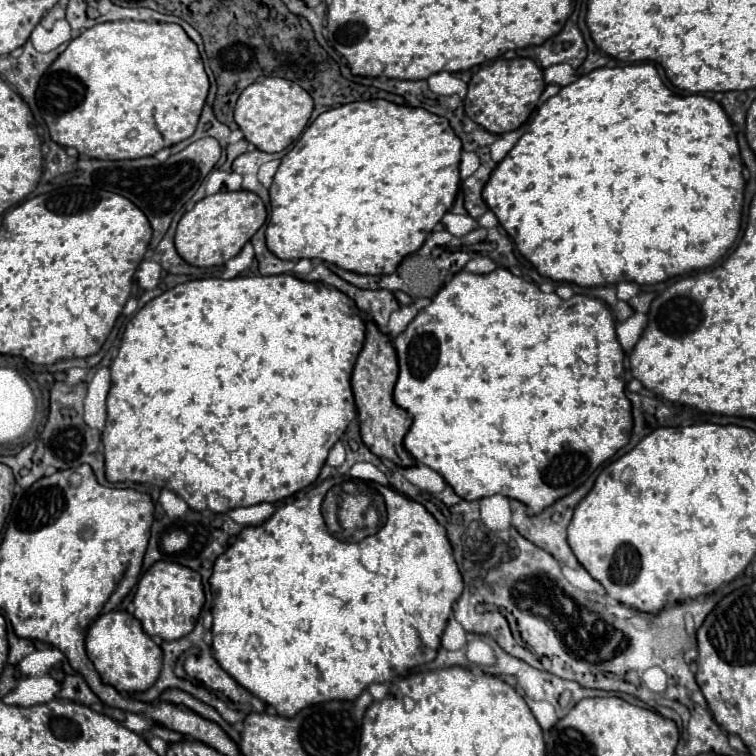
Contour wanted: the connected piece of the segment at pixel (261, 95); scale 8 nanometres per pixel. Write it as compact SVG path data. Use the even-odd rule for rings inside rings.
M265 77L263 81L251 83L237 99L235 123L243 131L245 139L259 151L277 153L287 149L307 127L313 111L311 95L297 83L281 77Z

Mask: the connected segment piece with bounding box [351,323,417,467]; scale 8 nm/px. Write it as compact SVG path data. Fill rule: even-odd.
M367 323L367 339L357 357L351 387L355 393L355 405L361 421L361 437L363 443L381 459L389 459L399 467L413 467L417 461L407 453L403 447L403 439L411 427L411 415L395 405L393 401L393 387L399 375L397 355L393 343L383 335L375 323Z

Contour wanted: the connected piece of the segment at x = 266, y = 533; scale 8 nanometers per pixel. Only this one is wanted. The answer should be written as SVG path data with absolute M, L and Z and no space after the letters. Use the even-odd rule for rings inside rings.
M329 477L323 483L307 489L305 493L301 493L299 497L295 497L291 503L285 503L281 507L277 507L277 511L261 525L257 527L245 527L237 541L223 553L217 557L215 565L213 565L213 575L209 579L209 585L215 593L215 601L213 601L213 655L219 661L219 665L239 683L243 685L247 691L251 691L253 695L257 695L261 701L273 705L277 709L277 713L281 713L283 717L293 717L297 711L301 711L307 705L313 703L321 703L321 701L331 701L331 699L355 699L359 697L371 683L383 683L383 681L391 681L395 675L399 675L401 671L413 669L417 665L429 663L435 659L439 647L441 647L441 635L443 629L453 613L453 603L459 599L461 591L463 591L463 579L461 573L457 569L457 563L453 559L453 549L451 543L447 539L447 531L443 525L439 525L435 521L435 517L417 501L397 493L391 487L383 487L373 483L373 489L377 489L383 495L385 507L387 507L387 523L369 537L361 537L361 525L355 525L353 521L349 525L345 525L345 531L339 531L337 537L333 537L323 521L321 515L321 503L325 493L341 483L343 479L337 477Z

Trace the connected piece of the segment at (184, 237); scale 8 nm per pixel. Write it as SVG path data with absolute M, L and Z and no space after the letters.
M241 189L207 195L181 217L174 236L175 249L187 263L195 267L223 265L243 249L243 245L257 233L265 219L267 209L255 193Z

